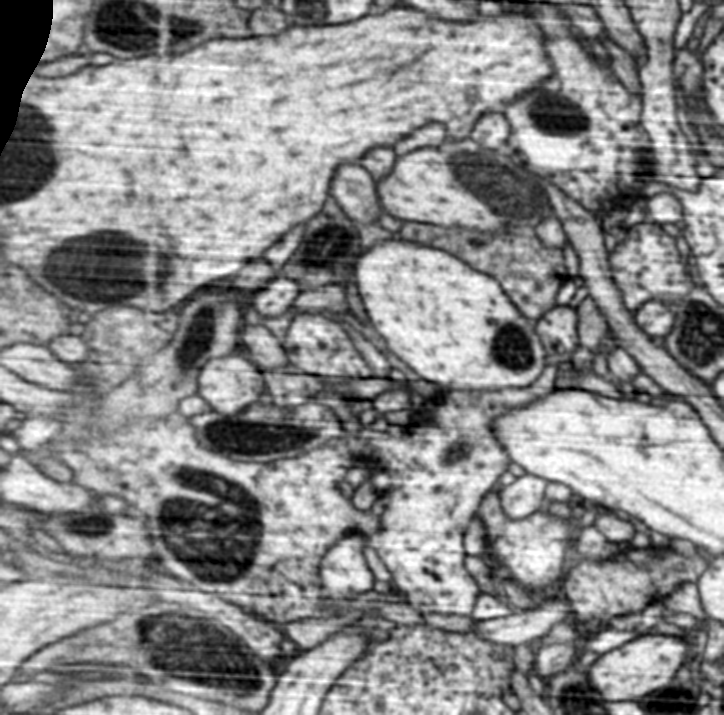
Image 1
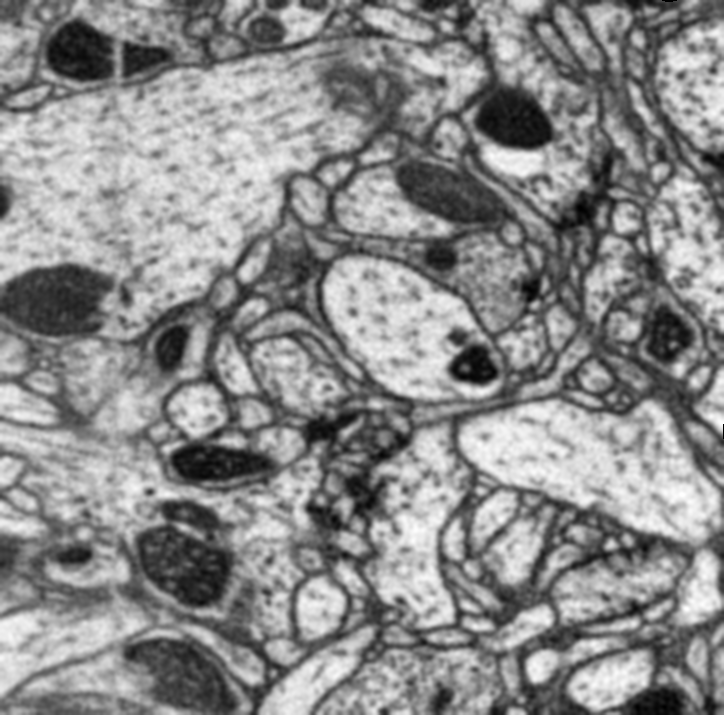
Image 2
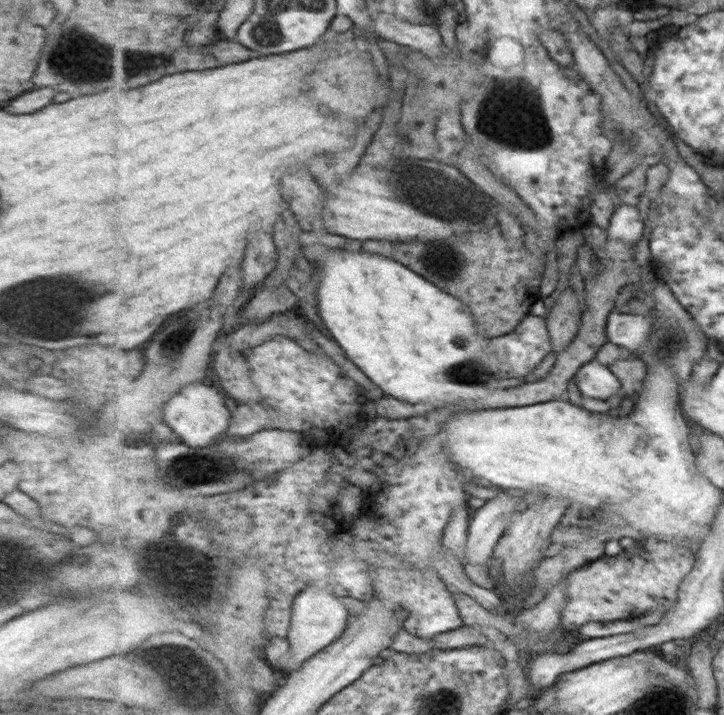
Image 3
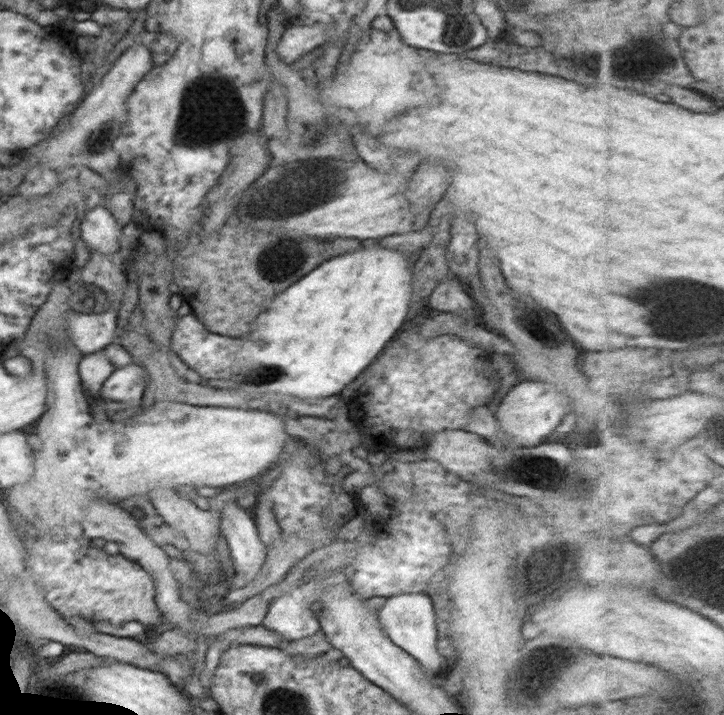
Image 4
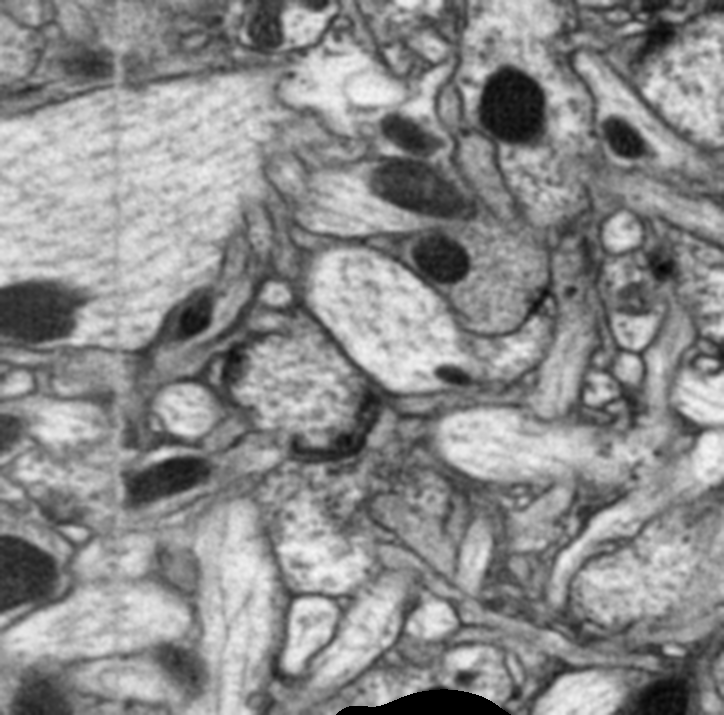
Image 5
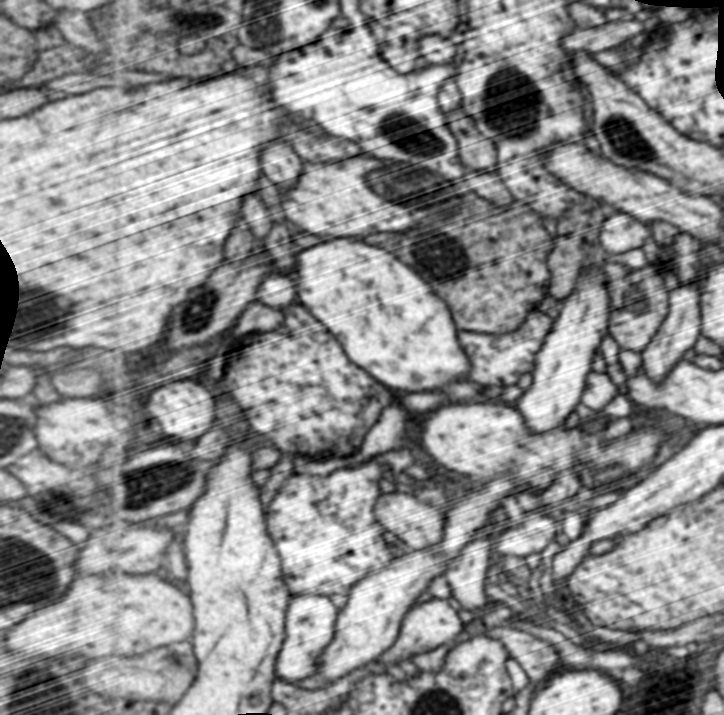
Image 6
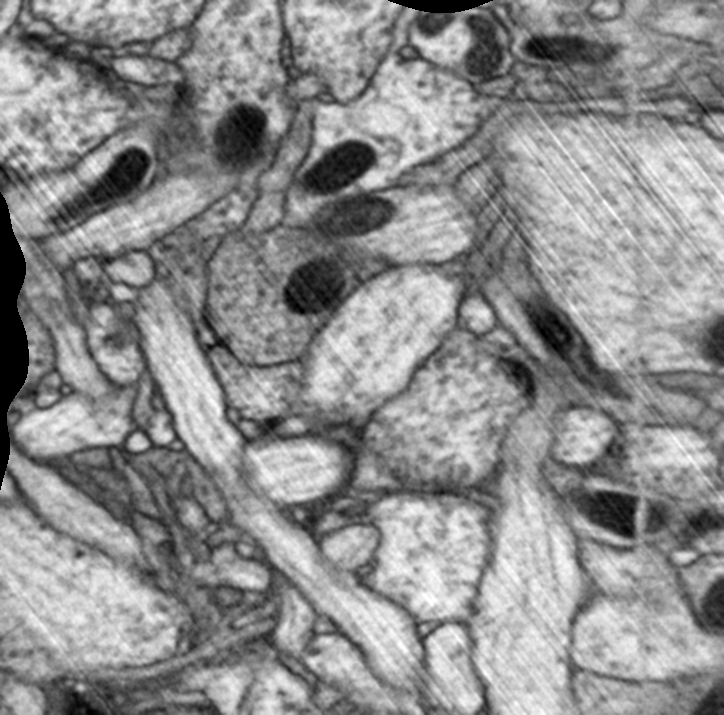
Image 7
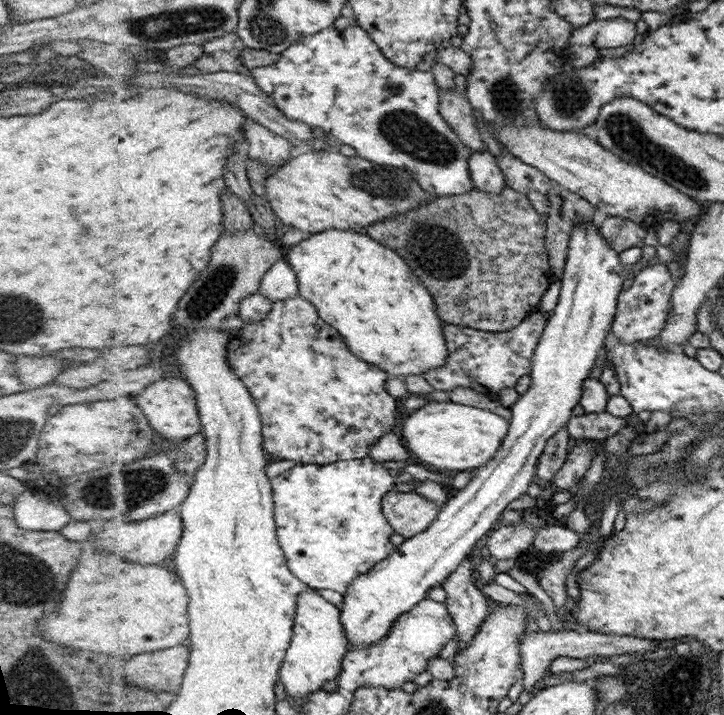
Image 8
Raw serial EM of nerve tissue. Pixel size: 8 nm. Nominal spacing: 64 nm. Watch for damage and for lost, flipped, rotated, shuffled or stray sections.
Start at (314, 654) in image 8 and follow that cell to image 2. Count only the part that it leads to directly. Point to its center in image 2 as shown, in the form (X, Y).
(322, 604)

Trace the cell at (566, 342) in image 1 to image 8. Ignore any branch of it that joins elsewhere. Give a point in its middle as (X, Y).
(486, 361)

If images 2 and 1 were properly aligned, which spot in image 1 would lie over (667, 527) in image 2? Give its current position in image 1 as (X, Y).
(690, 523)

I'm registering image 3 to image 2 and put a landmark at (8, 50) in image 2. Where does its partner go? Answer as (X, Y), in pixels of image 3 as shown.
(8, 56)

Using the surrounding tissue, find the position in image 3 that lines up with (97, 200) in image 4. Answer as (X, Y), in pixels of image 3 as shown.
(626, 200)

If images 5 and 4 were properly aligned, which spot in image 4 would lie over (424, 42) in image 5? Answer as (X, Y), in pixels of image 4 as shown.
(299, 42)

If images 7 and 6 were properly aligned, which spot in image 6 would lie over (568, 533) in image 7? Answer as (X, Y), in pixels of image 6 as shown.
(191, 506)

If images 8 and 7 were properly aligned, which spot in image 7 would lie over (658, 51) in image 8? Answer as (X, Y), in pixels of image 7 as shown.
(92, 87)

